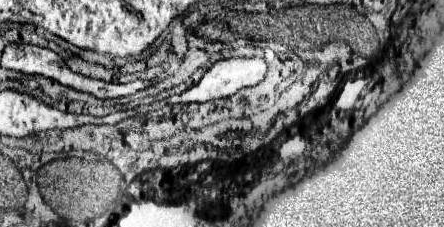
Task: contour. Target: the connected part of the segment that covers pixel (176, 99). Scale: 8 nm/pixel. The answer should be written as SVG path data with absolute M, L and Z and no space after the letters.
M240 57L240 59L222 59L218 63L214 63L206 73L204 77L200 79L198 85L190 87L188 91L180 93L180 95L174 95L174 97L168 97L164 101L156 101L152 105L144 105L144 107L138 107L136 111L138 113L146 113L146 111L152 111L152 109L158 109L158 107L164 107L164 105L188 105L188 103L206 103L206 101L214 101L214 99L226 99L226 97L232 97L236 91L244 89L244 87L254 87L258 85L266 75L266 61L264 59L258 59L258 57Z

